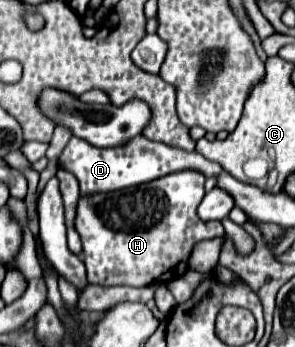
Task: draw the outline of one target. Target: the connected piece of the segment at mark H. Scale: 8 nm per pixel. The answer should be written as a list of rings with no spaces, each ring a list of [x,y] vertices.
[[[181,170],[181,172],[173,172],[173,174],[167,174],[167,176],[161,176],[153,182],[147,182],[147,184],[141,184],[141,186],[135,186],[131,190],[117,190],[117,192],[107,192],[107,194],[93,194],[91,198],[79,198],[79,206],[77,206],[77,218],[75,218],[75,228],[81,236],[81,242],[83,242],[83,262],[87,266],[87,278],[89,278],[89,284],[97,284],[97,286],[147,286],[147,284],[153,283],[167,283],[173,278],[179,277],[176,266],[185,266],[187,270],[187,264],[189,264],[189,258],[191,258],[191,250],[197,242],[201,240],[207,240],[211,236],[221,236],[221,222],[203,222],[199,216],[197,216],[197,206],[199,202],[203,200],[205,196],[205,176],[197,170]]]

